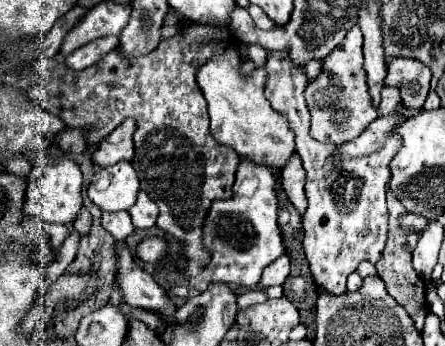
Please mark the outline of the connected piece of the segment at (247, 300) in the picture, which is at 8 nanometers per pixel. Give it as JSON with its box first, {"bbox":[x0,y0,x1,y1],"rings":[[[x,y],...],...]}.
{"bbox":[238,290,266,308],"rings":[[[250,290],[246,294],[238,294],[238,308],[248,308],[248,306],[254,306],[254,304],[260,304],[264,302],[266,296],[262,290]]]}

